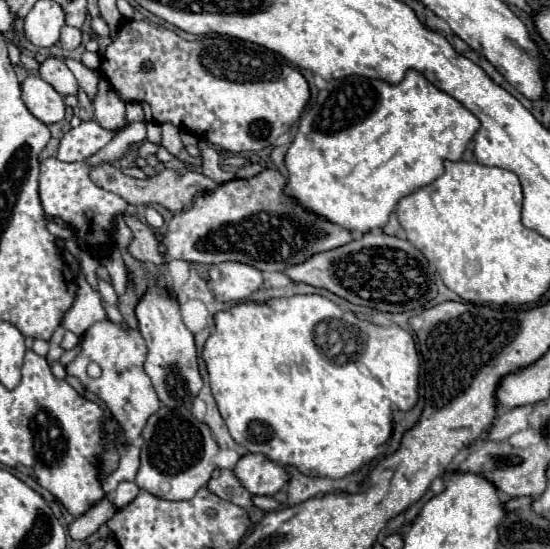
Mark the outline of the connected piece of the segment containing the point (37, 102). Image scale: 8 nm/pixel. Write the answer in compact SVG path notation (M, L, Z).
M29 75L21 83L21 97L27 109L43 123L59 123L65 117L63 97L41 77Z

